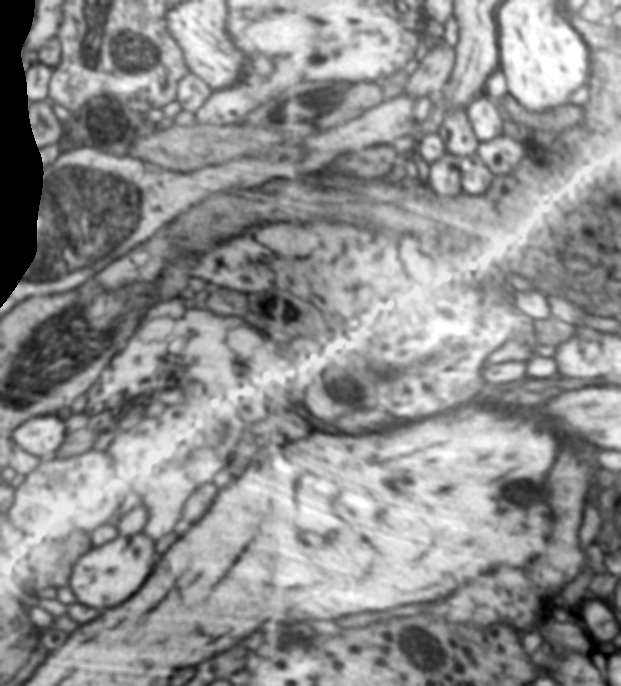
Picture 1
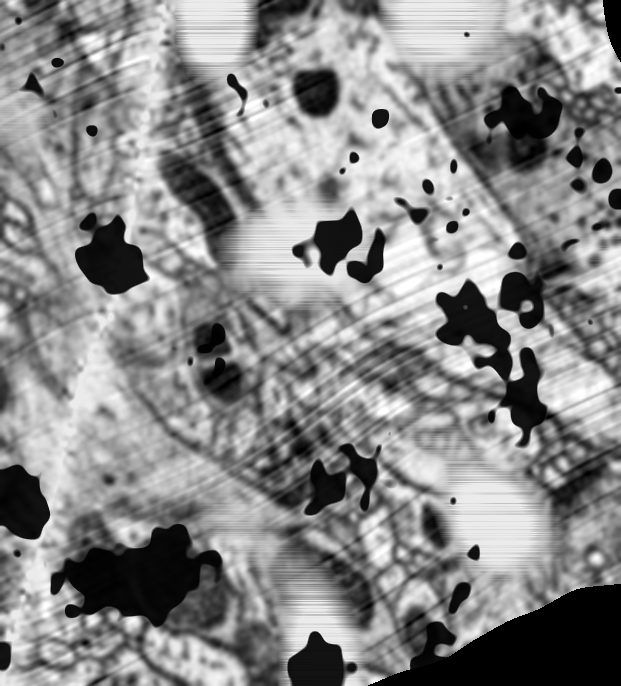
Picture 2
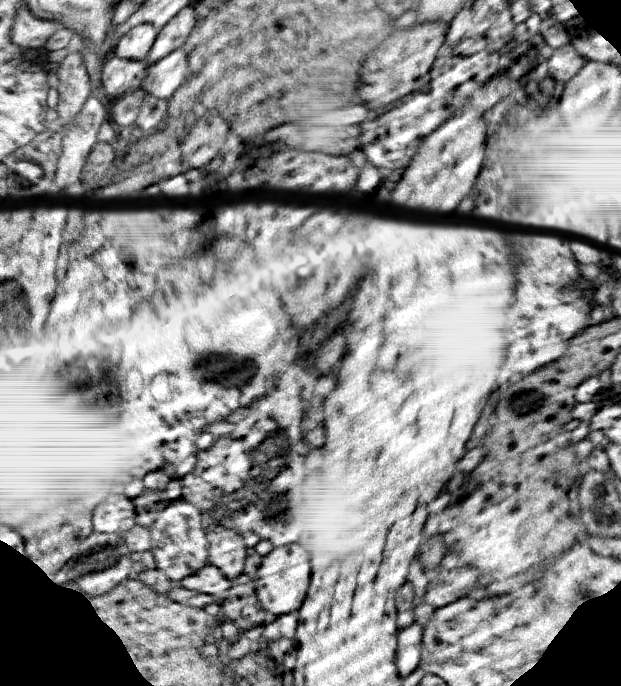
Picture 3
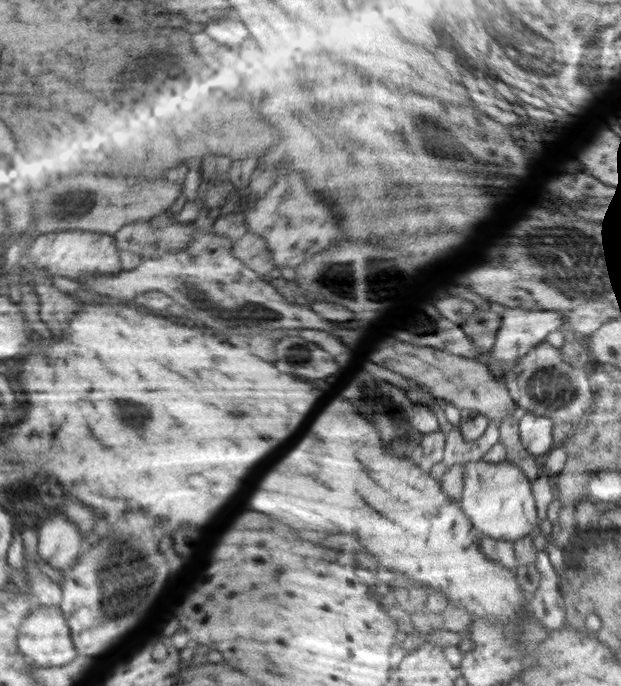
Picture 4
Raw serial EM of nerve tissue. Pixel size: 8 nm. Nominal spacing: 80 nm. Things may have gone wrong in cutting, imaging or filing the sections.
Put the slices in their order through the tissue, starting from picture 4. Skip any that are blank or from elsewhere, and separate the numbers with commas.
4, 2, 1, 3

